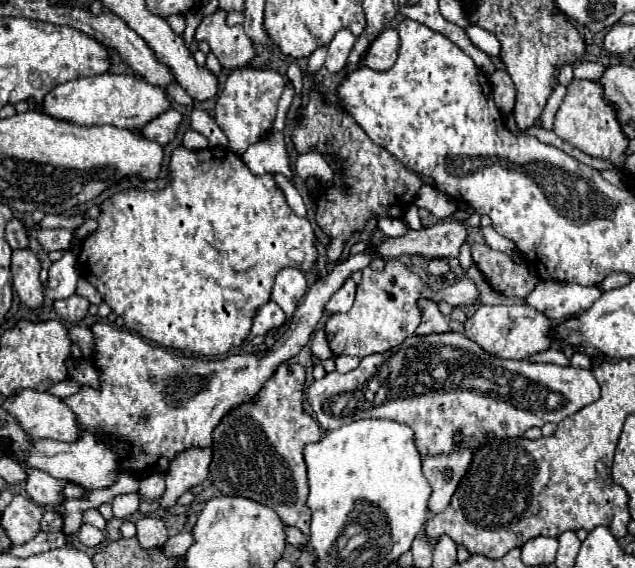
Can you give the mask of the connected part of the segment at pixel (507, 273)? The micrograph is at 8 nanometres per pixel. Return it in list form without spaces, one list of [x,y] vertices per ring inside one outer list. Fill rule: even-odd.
[[[486,243],[472,245],[472,259],[492,287],[508,297],[528,297],[530,287],[538,283],[528,265],[514,263],[506,253],[494,251]]]

